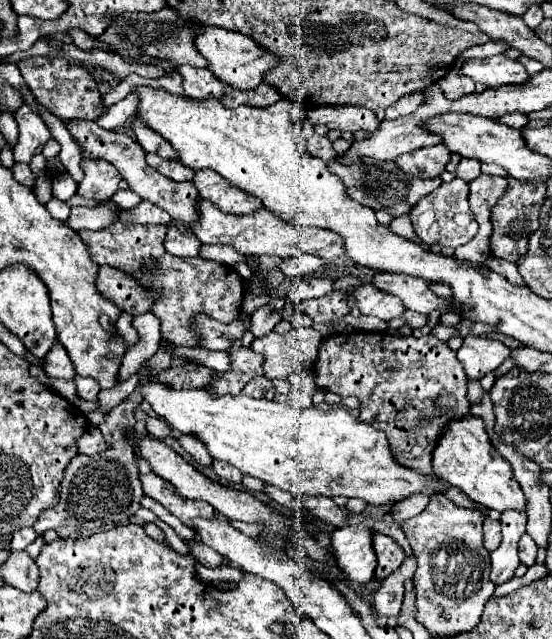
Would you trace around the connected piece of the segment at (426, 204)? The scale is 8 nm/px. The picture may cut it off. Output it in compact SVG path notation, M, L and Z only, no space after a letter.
M452 179L450 183L442 183L430 197L424 197L414 209L410 211L410 221L414 225L416 235L422 243L432 245L438 243L440 247L460 247L474 239L478 231L478 223L468 207L468 183L462 179Z

